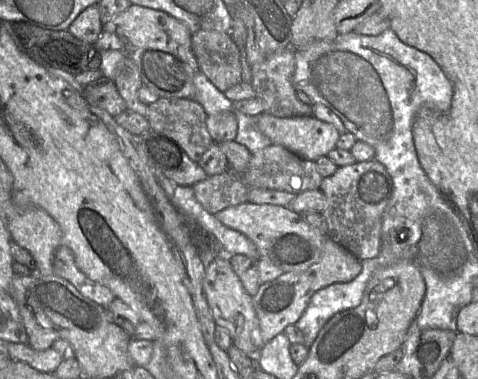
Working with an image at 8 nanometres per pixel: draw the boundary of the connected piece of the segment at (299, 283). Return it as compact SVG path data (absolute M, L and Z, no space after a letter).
M326 238L322 255L318 262L302 272L284 272L276 279L261 284L253 296L253 307L257 316L254 344L261 349L276 335L283 333L288 325L294 325L302 316L312 295L321 288L333 283L347 283L356 278L362 270L361 261L340 244Z

